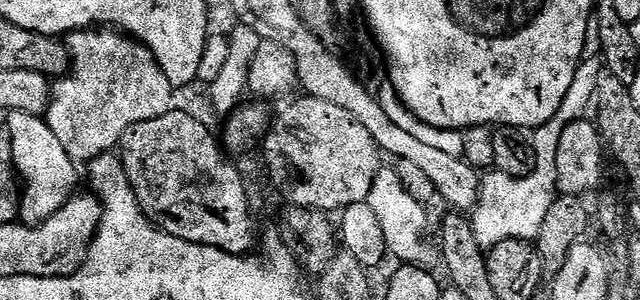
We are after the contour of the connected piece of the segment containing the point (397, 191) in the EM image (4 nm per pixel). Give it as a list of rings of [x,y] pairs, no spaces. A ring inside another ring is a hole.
[[[381,166],[378,174],[375,175],[374,183],[368,194],[366,202],[377,214],[381,222],[382,233],[385,234],[386,245],[389,254],[397,262],[411,265],[432,267],[438,261],[438,251],[431,243],[426,241],[428,231],[428,215],[425,204],[415,201],[414,197],[406,191],[401,178],[398,177],[395,168]]]

